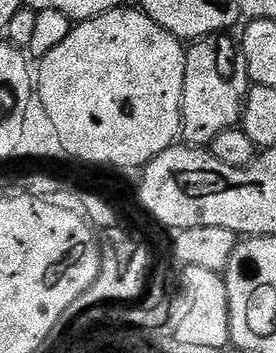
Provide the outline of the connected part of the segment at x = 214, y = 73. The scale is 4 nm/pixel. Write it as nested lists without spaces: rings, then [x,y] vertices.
[[[217,34],[197,40],[185,51],[186,78],[182,90],[182,140],[188,146],[211,145],[222,130],[230,130],[240,123],[244,98],[248,95],[248,71],[240,49],[231,35]]]

